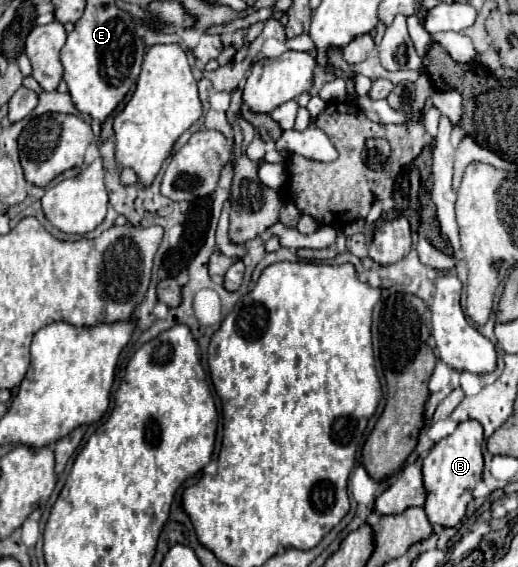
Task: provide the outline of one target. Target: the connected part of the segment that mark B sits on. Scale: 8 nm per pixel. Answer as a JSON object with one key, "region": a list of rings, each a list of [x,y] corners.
{"region":[[[465,421],[459,423],[457,429],[433,445],[429,455],[423,459],[423,485],[427,493],[425,501],[425,513],[433,525],[441,527],[455,527],[465,511],[471,497],[471,491],[481,481],[483,471],[483,427],[477,421]]]}

